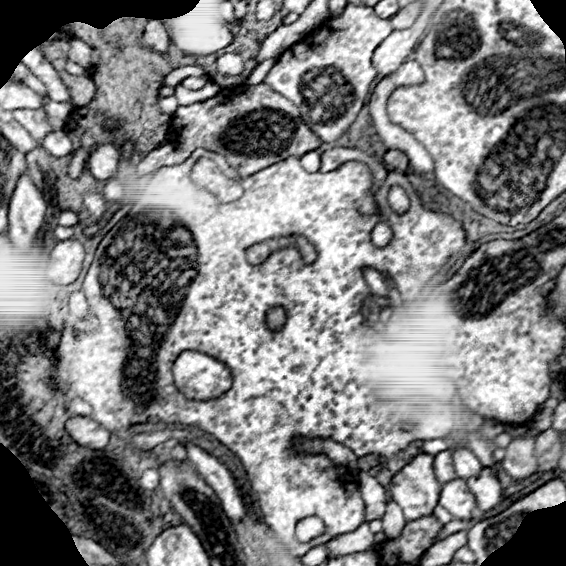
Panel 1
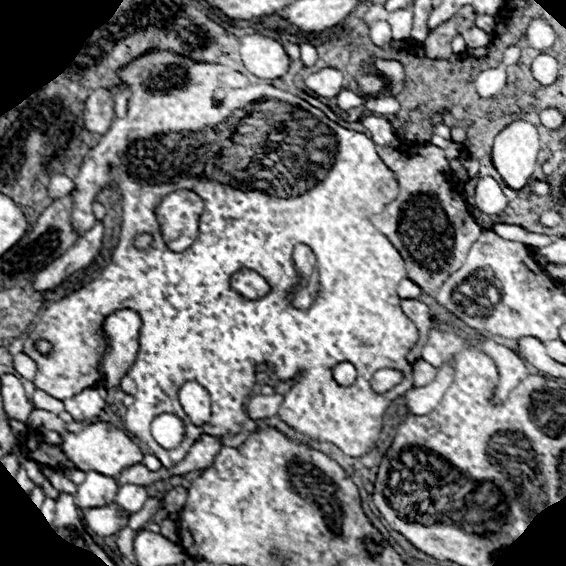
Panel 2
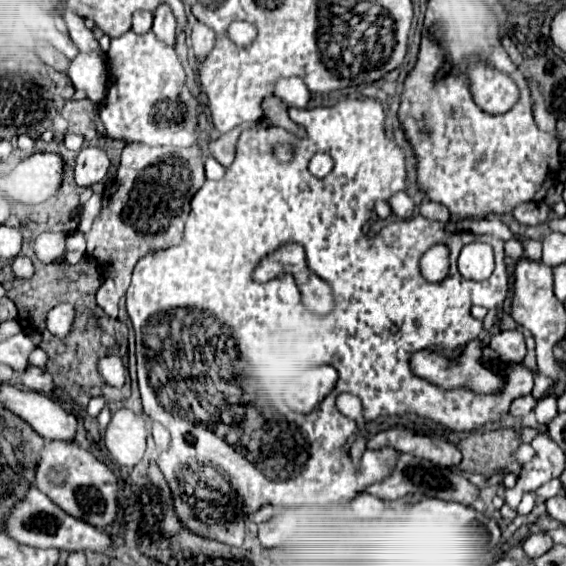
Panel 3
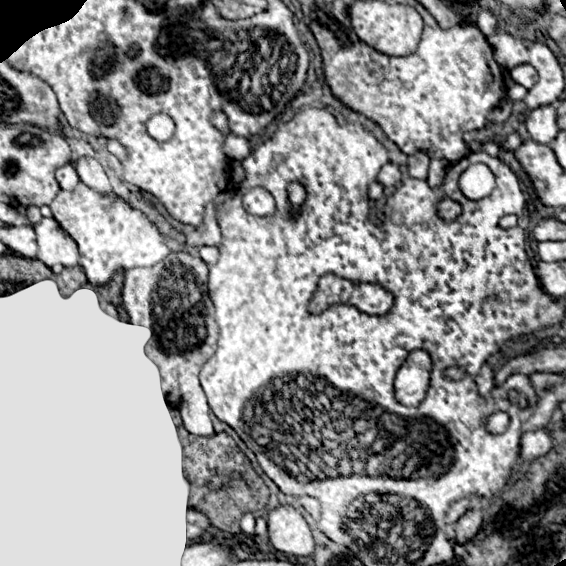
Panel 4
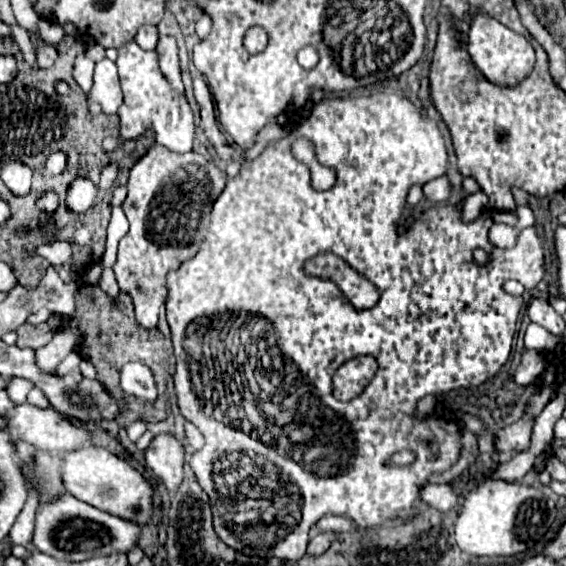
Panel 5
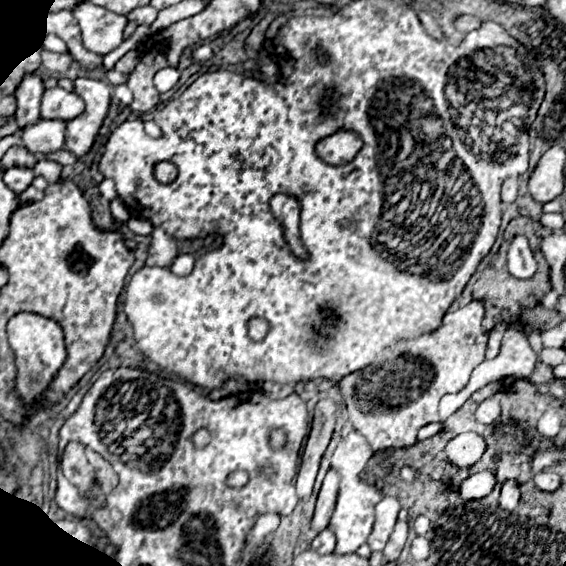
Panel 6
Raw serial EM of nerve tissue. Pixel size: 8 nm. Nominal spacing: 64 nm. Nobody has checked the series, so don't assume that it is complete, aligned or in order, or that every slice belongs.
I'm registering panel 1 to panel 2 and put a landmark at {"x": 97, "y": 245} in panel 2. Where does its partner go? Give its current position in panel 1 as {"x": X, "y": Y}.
{"x": 214, "y": 460}

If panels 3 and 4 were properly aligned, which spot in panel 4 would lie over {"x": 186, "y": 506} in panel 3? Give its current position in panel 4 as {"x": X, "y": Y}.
{"x": 377, "y": 547}

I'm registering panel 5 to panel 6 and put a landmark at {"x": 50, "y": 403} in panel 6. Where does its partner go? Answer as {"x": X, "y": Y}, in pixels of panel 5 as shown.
{"x": 451, "y": 4}

